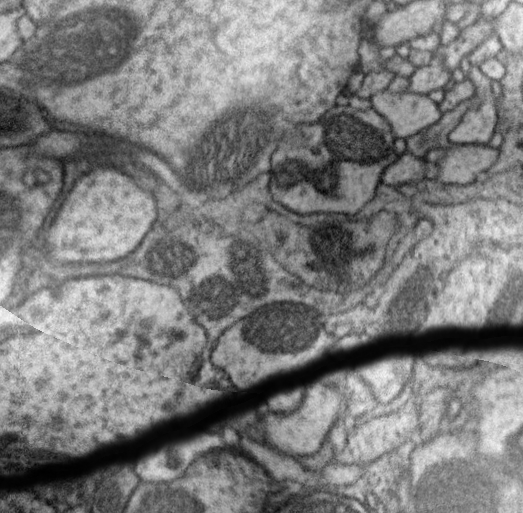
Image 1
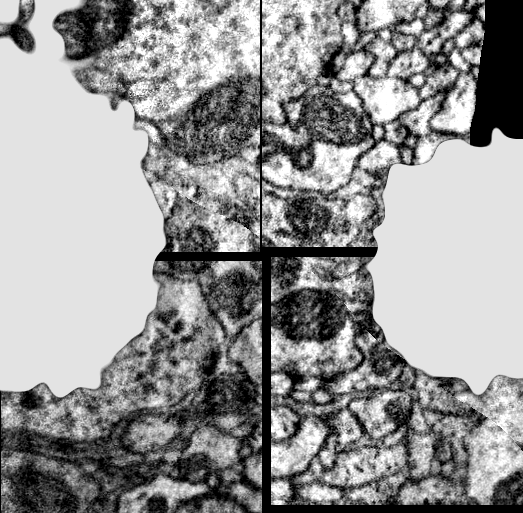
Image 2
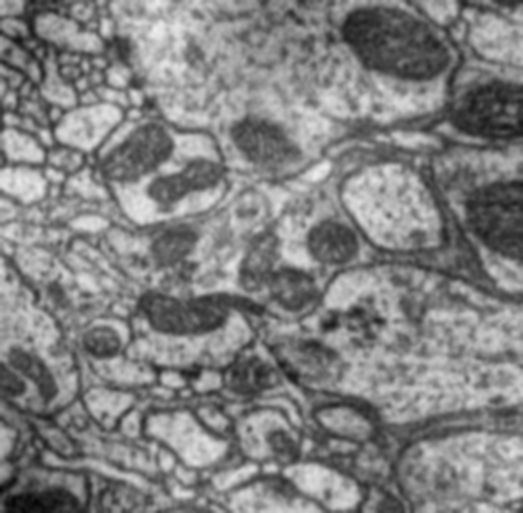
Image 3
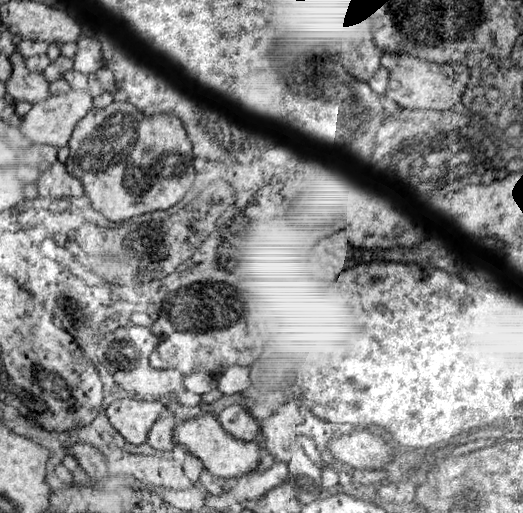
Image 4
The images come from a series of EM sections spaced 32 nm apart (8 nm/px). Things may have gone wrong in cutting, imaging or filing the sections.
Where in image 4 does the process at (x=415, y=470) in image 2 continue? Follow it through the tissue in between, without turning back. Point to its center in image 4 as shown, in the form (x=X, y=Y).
(x=90, y=460)

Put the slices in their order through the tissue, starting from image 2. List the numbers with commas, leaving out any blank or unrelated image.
2, 1, 4, 3

